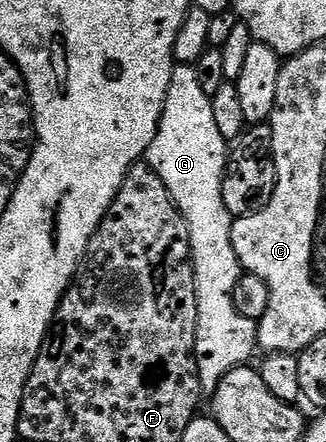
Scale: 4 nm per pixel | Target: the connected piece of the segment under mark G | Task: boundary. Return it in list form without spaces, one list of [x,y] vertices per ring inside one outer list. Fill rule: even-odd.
[[[175,64],[156,139],[152,139],[144,158],[145,164],[160,175],[174,206],[188,223],[198,304],[194,354],[198,378],[206,395],[213,395],[220,379],[224,379],[228,371],[247,364],[258,349],[258,322],[244,319],[240,311],[236,311],[236,303],[232,303],[232,291],[236,291],[236,283],[244,270],[236,259],[236,247],[232,247],[234,218],[228,207],[224,207],[222,177],[226,174],[228,143],[224,135],[220,135],[220,127],[216,127],[210,99],[200,88],[197,68]]]

